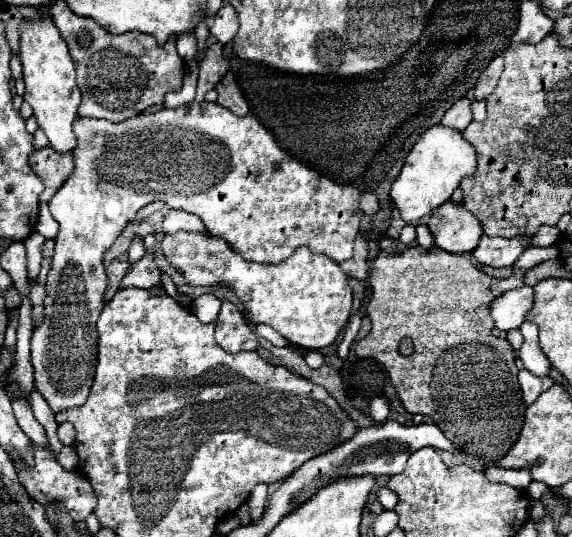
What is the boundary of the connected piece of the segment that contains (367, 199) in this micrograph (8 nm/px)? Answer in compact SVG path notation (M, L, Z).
M371 192L361 194L361 208L363 208L363 214L373 216L379 210L379 200Z

